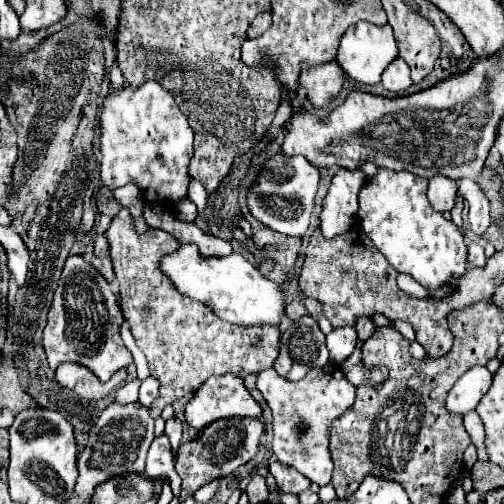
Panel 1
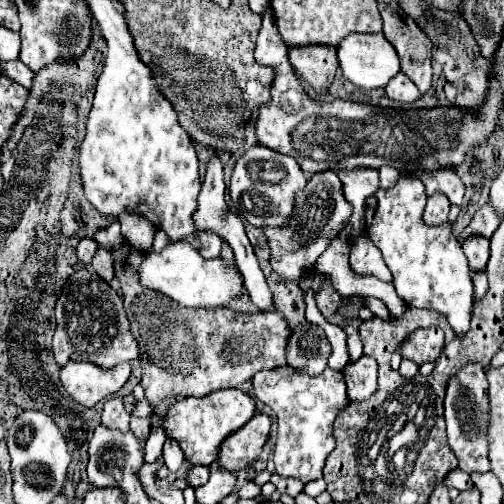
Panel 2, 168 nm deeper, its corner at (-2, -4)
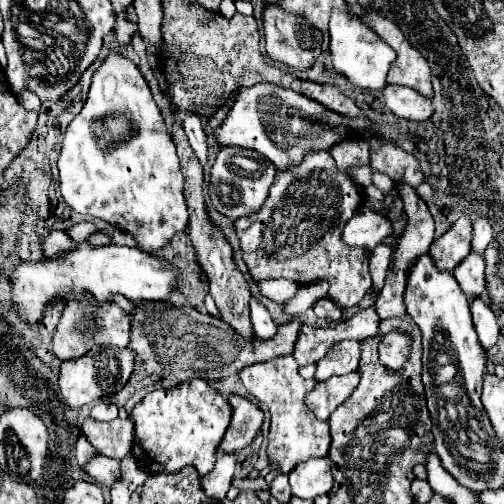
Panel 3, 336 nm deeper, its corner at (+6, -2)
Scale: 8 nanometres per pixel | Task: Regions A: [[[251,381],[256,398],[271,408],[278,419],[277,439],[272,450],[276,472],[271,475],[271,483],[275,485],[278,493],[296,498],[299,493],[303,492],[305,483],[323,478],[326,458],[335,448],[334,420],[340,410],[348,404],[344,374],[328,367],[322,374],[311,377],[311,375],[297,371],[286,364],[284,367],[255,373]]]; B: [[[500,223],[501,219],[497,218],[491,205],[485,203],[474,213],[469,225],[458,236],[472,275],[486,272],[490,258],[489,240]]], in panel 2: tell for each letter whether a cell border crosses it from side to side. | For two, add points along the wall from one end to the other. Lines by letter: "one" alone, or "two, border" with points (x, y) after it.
A: two, border (276, 472), (280, 477), (297, 478), (303, 484)
B: two, border (488, 240), (473, 234), (467, 237), (463, 244)

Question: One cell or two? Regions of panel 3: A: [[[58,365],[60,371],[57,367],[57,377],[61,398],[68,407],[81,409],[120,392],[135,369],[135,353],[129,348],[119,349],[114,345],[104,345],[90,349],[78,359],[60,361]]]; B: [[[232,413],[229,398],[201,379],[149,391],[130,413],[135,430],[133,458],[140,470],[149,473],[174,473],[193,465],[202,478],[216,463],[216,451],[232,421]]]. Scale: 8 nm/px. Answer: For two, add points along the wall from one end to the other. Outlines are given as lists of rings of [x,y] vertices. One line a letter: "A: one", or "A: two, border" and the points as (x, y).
A: one
B: one

